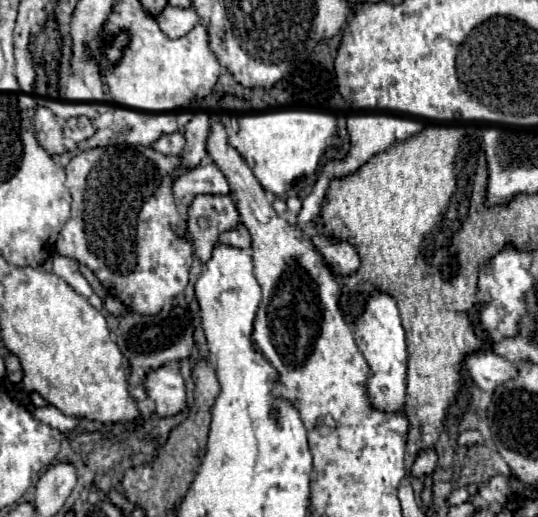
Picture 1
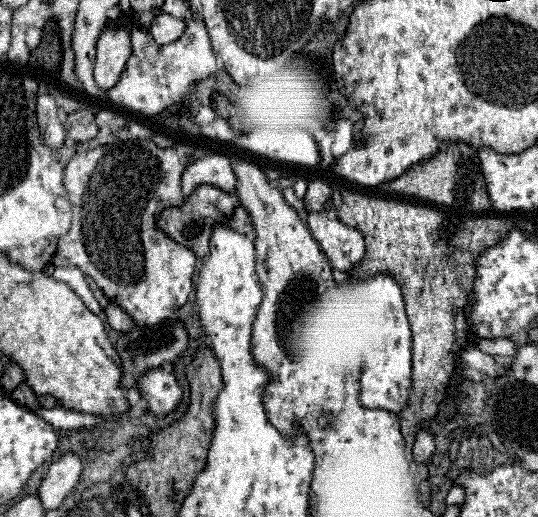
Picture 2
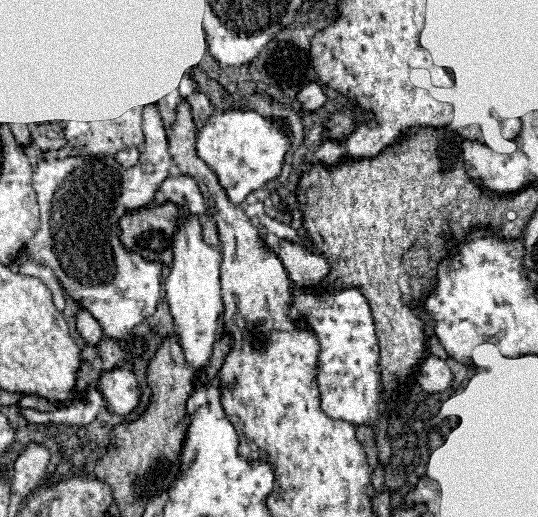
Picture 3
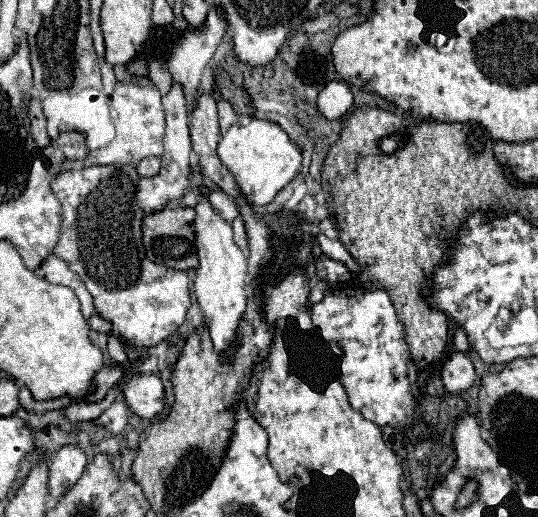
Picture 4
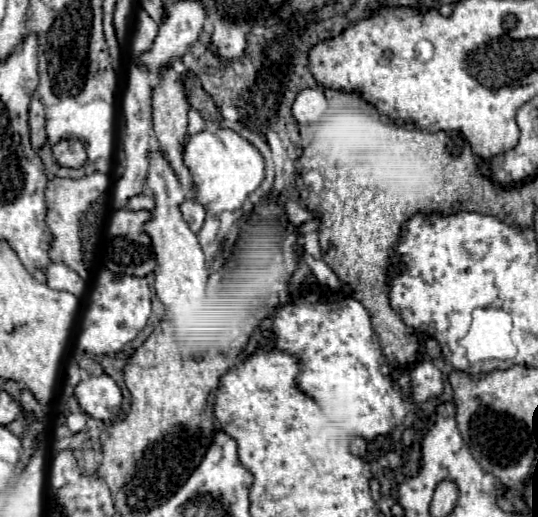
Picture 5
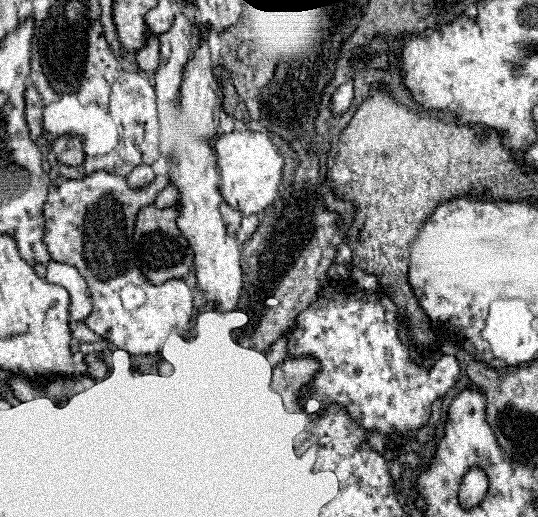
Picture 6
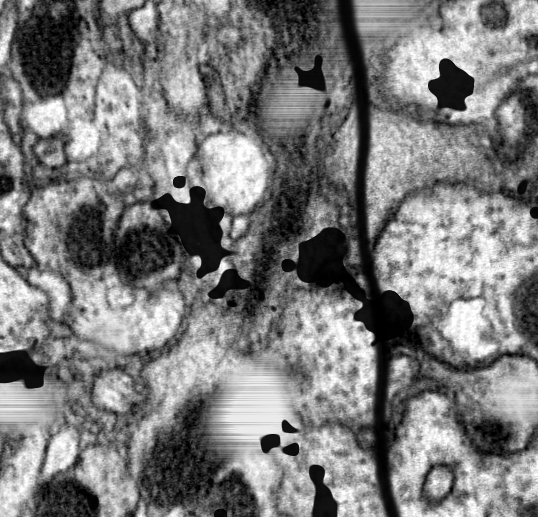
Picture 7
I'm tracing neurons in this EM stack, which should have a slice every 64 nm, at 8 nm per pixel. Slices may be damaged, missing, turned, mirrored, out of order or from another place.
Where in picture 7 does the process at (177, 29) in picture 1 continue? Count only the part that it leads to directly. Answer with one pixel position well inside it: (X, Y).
(143, 21)

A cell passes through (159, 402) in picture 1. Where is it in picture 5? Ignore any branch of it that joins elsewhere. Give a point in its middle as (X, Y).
(99, 397)

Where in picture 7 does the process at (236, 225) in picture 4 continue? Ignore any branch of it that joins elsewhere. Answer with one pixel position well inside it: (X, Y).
(240, 226)

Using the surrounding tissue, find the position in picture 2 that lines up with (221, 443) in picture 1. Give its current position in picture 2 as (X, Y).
(223, 442)

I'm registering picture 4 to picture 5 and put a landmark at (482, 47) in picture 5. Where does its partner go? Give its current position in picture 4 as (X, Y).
(502, 36)

